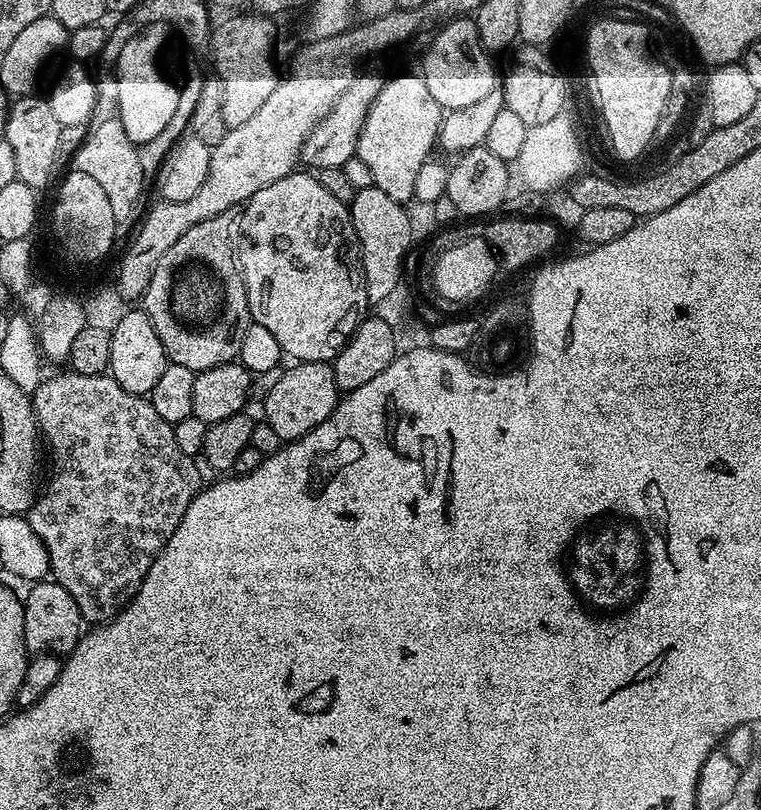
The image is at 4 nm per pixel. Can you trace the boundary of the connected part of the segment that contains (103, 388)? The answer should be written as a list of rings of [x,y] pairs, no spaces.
[[[65,370],[57,376],[50,377],[49,380],[48,377],[41,379],[35,392],[31,393],[31,398],[39,431],[45,441],[48,439],[48,448],[52,451],[52,477],[49,478],[48,485],[43,485],[42,491],[35,499],[35,504],[26,513],[26,519],[38,538],[45,544],[49,554],[51,575],[56,583],[63,586],[66,594],[71,594],[74,602],[78,602],[81,617],[87,623],[89,620],[89,625],[92,626],[106,624],[109,620],[115,620],[116,615],[123,612],[124,607],[136,597],[140,583],[146,578],[150,566],[166,546],[170,534],[174,534],[178,522],[182,522],[182,514],[186,514],[192,499],[200,493],[202,481],[196,469],[196,462],[193,457],[182,454],[182,449],[178,447],[178,442],[174,438],[172,425],[167,424],[156,413],[151,399],[130,394],[130,390],[122,390],[122,386],[118,386],[118,382],[110,374],[91,376]]]

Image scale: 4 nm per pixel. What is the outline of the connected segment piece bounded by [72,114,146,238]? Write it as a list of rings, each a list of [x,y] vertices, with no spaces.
[[[112,114],[112,117],[100,121],[87,134],[82,146],[74,156],[72,166],[75,170],[91,175],[103,187],[103,191],[105,191],[114,213],[116,236],[118,238],[129,237],[137,227],[144,213],[144,205],[142,206],[142,202],[144,200],[144,168],[146,169],[146,164],[140,157],[137,145],[126,134],[125,127],[122,126],[122,122],[117,115]]]

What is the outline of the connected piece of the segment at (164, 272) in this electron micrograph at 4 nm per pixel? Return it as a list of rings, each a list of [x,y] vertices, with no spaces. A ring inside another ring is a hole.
[[[223,212],[220,216],[210,218],[206,222],[198,222],[198,226],[190,226],[190,230],[186,230],[186,234],[182,234],[182,238],[178,238],[178,242],[174,242],[174,246],[170,246],[170,250],[166,250],[166,254],[162,254],[162,262],[158,262],[158,266],[154,266],[154,274],[150,274],[150,282],[146,286],[142,297],[142,310],[150,318],[150,322],[162,342],[164,352],[168,355],[169,361],[178,366],[186,366],[194,373],[210,370],[214,366],[233,363],[239,357],[242,338],[246,334],[250,323],[248,295],[246,294],[244,278],[240,275],[238,252],[234,244],[232,248],[232,218],[234,218],[232,212]]]

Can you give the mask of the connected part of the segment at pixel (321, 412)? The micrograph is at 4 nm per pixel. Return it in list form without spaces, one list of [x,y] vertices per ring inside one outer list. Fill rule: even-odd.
[[[306,360],[293,363],[291,366],[293,368],[285,367],[275,377],[277,380],[273,382],[272,389],[264,396],[263,423],[274,426],[274,431],[282,442],[302,438],[310,434],[314,426],[326,422],[326,418],[330,418],[330,414],[340,403],[342,395],[339,386],[334,382],[331,363],[322,360],[318,362]]]

